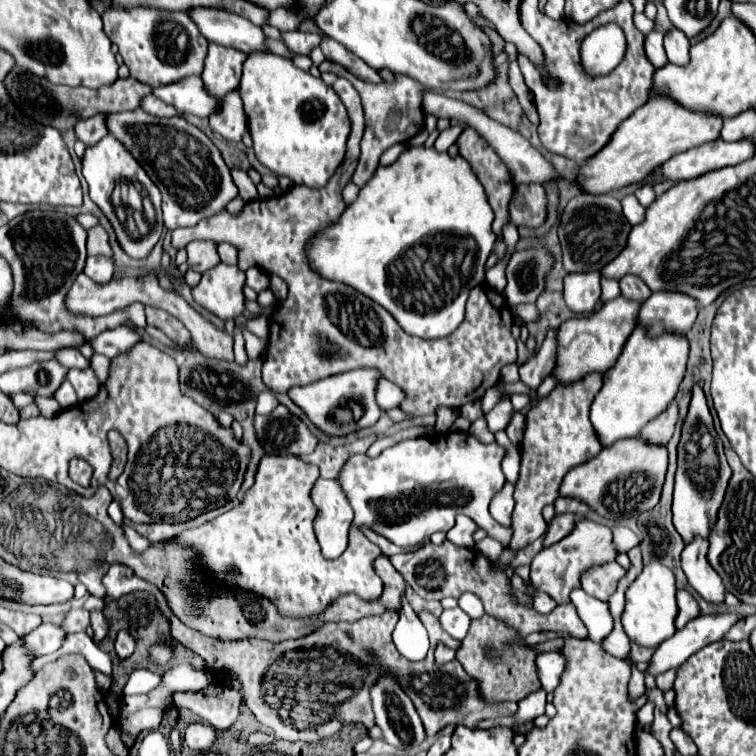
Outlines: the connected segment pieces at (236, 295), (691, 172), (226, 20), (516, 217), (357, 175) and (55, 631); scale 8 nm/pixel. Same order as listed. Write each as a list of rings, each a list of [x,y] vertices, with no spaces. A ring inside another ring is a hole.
[[[219,264],[205,272],[199,286],[193,288],[195,302],[213,312],[215,316],[229,320],[237,318],[245,310],[245,272],[237,266]]]
[[[721,138],[701,144],[697,148],[689,148],[681,154],[675,154],[671,160],[667,160],[661,168],[653,172],[659,180],[691,180],[699,178],[711,170],[721,170],[727,166],[735,166],[739,162],[745,162],[753,156],[755,148],[749,140],[741,142],[725,142]]]
[[[193,8],[189,16],[209,42],[231,46],[245,54],[269,50],[263,30],[247,22],[243,16],[215,8]]]
[[[521,184],[509,204],[511,220],[517,228],[539,228],[547,218],[547,194],[541,184]]]
[[[323,62],[319,66],[319,70],[343,76],[345,80],[351,80],[351,84],[355,86],[355,90],[361,96],[361,104],[363,104],[363,112],[365,112],[365,134],[363,134],[363,140],[361,140],[361,156],[359,156],[351,182],[357,184],[359,188],[363,188],[363,184],[367,184],[367,180],[375,174],[381,154],[397,142],[407,142],[409,138],[413,138],[425,126],[423,108],[421,108],[425,88],[419,82],[415,82],[407,76],[395,76],[393,84],[387,84],[387,82],[379,84],[379,86],[377,84],[367,84],[367,82],[355,78],[343,66],[333,64],[333,62]]]
[[[41,624],[39,628],[35,628],[27,636],[23,636],[23,640],[25,640],[25,646],[31,652],[35,652],[37,656],[53,654],[63,646],[65,630],[57,624]]]

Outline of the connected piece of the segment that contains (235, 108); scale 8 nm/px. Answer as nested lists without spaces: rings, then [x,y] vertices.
[[[231,92],[221,100],[221,112],[209,118],[209,126],[225,140],[241,142],[241,136],[247,132],[247,116],[239,92]]]

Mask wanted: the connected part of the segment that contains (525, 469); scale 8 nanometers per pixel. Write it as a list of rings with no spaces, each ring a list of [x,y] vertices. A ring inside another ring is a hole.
[[[603,374],[585,376],[579,384],[567,384],[567,388],[555,388],[549,396],[541,398],[527,414],[525,438],[521,446],[521,476],[515,486],[515,510],[513,510],[513,540],[511,550],[521,550],[533,540],[541,538],[547,530],[547,522],[541,516],[543,506],[553,504],[559,498],[559,484],[563,476],[593,456],[603,446],[589,420],[589,406],[603,384]]]

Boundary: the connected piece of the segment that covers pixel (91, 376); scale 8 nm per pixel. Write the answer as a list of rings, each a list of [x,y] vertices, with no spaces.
[[[69,370],[67,380],[73,384],[79,402],[91,400],[91,396],[99,392],[99,380],[93,370]]]

